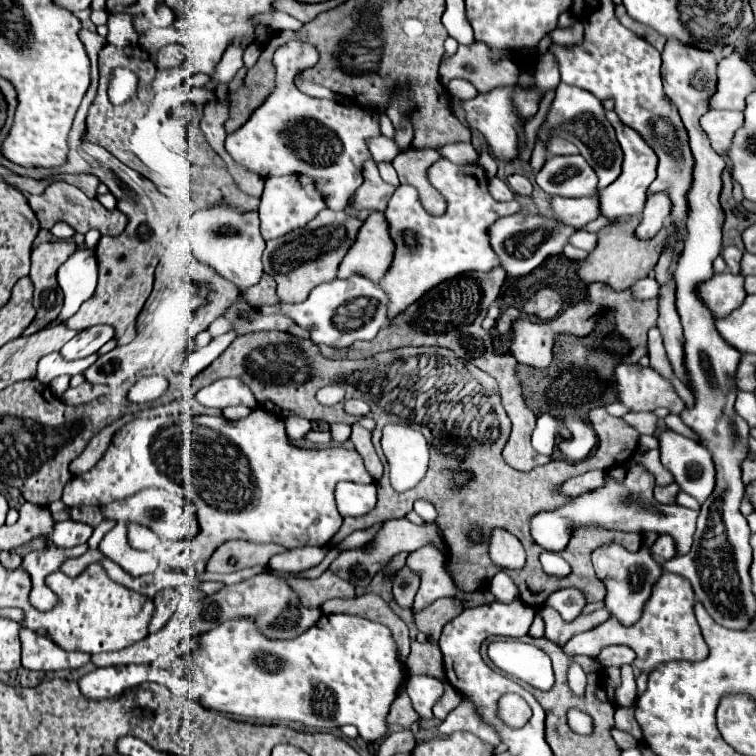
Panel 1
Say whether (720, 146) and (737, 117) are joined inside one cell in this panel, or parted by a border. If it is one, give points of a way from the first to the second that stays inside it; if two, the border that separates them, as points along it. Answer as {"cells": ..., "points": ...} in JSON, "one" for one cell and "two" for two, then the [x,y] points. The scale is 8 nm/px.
{"cells":"one","points":[[726,132]]}

